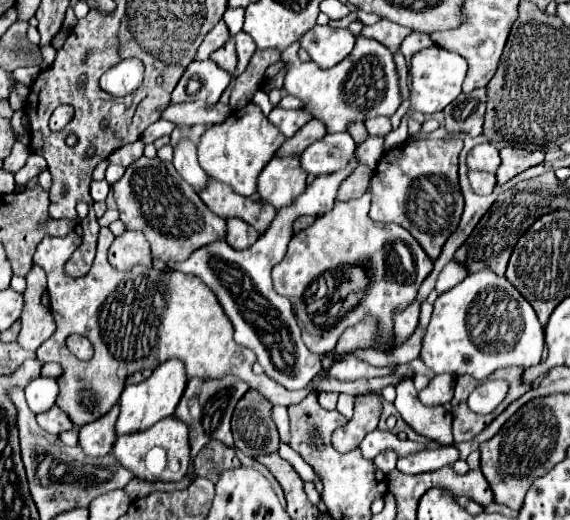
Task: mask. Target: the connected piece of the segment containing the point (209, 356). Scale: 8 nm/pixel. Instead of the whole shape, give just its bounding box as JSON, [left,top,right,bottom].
[34,227,405,427]

